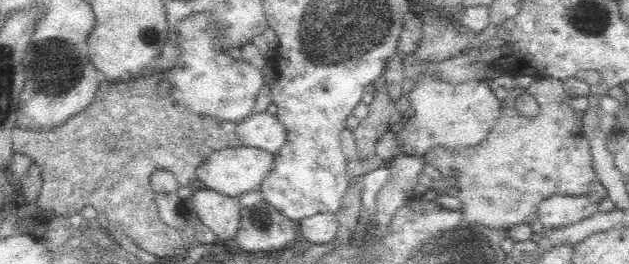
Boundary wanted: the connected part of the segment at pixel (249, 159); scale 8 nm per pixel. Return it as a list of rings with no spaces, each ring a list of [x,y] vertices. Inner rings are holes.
[[[240,146],[224,147],[212,151],[195,170],[195,184],[205,188],[217,190],[227,196],[238,196],[250,189],[259,188],[266,173],[273,165],[274,154],[265,150]]]

